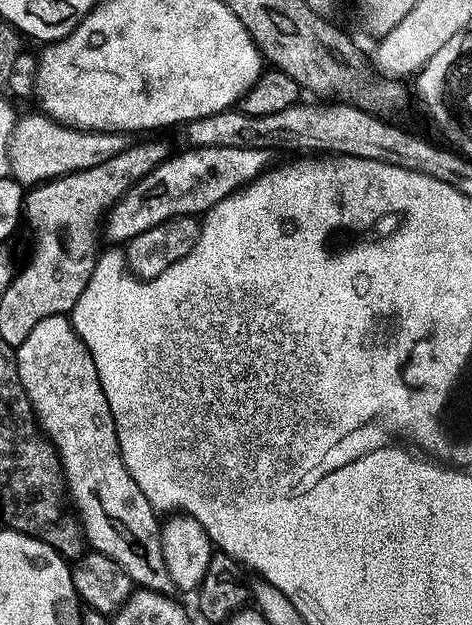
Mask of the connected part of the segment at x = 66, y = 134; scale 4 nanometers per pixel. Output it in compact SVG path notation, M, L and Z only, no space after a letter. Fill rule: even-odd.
M47 114L39 115L17 119L16 129L12 132L11 175L19 184L35 186L78 171L91 170L130 147L129 137L123 132L84 132L80 128L68 128Z

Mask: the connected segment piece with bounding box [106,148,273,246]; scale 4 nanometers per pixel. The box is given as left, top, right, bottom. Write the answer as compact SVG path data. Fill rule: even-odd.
M190 148L176 155L136 182L108 212L106 228L109 238L116 243L113 245L127 245L138 234L179 216L203 217L218 202L247 188L273 163L273 153L258 148Z

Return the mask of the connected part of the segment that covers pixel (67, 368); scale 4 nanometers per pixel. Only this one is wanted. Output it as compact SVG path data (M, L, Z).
M62 315L46 318L44 322L38 323L30 338L27 338L18 349L16 361L22 386L34 406L40 428L60 456L66 488L70 493L70 504L82 525L85 541L91 547L93 544L96 547L93 549L99 555L118 562L118 566L124 568L133 585L149 592L171 593L173 586L170 570L166 570L162 554L161 517L150 502L150 498L146 498L146 494L138 490L138 482L134 482L130 470L126 470L114 414L110 410L110 402L106 402L104 387L98 378L98 366L94 366L94 358L88 347L81 342L71 319L67 315Z

